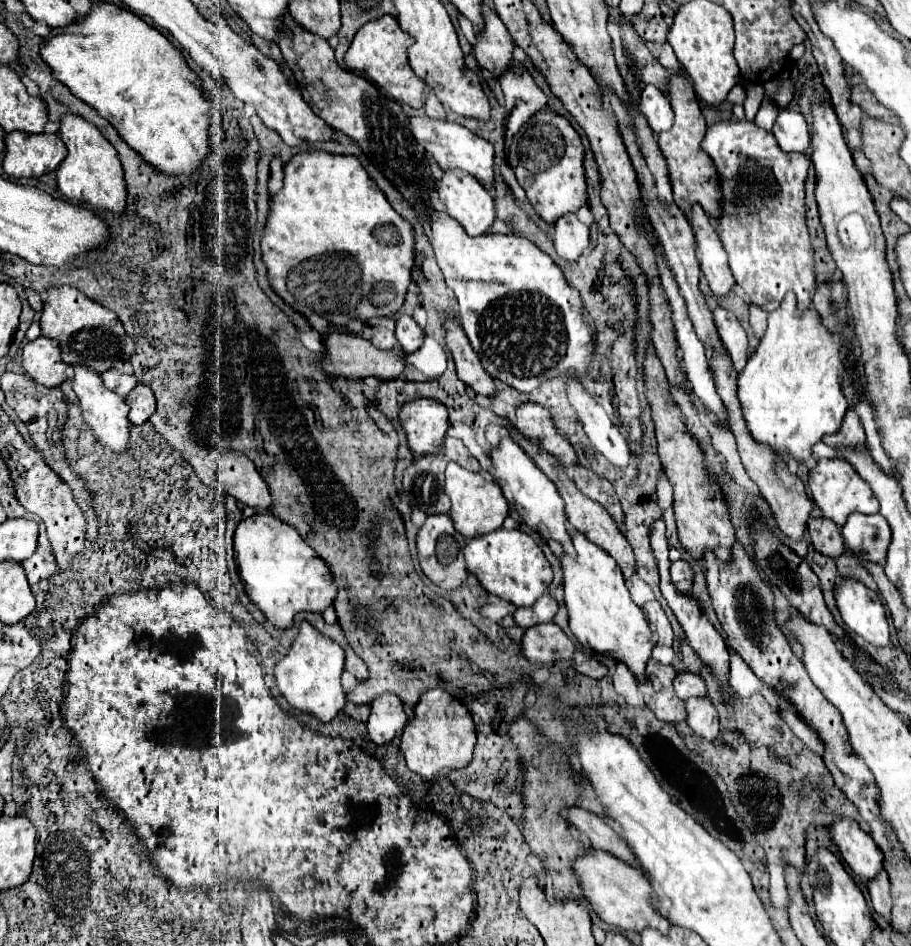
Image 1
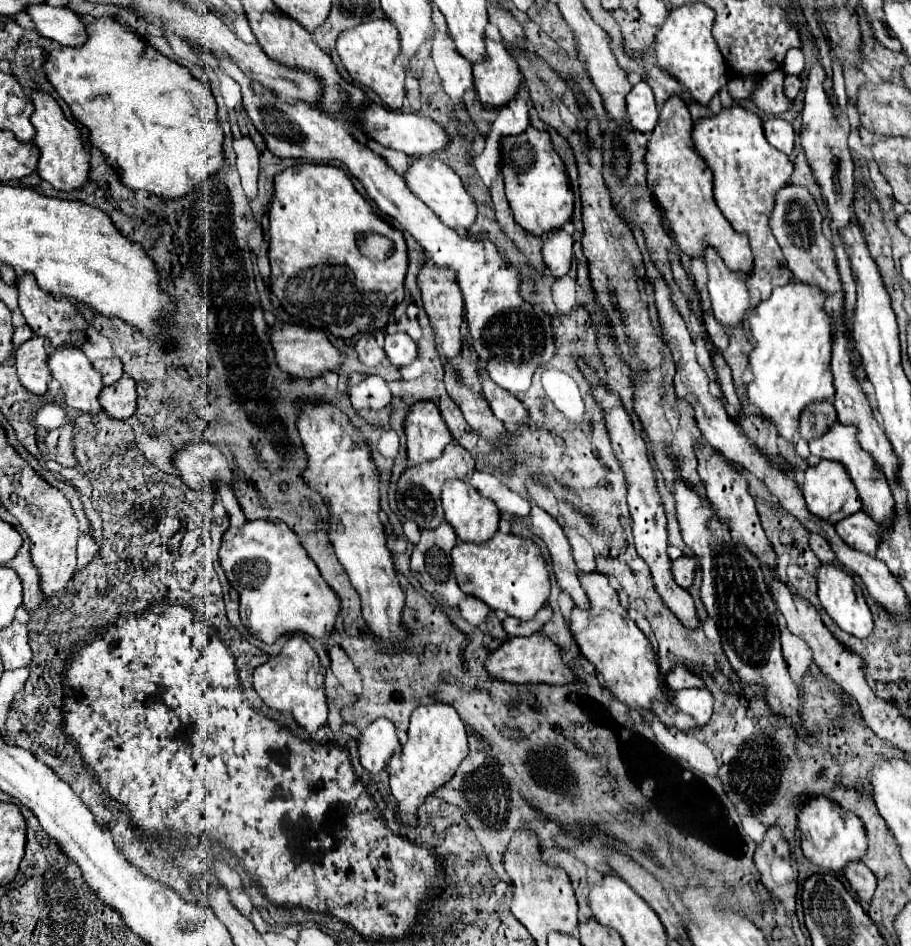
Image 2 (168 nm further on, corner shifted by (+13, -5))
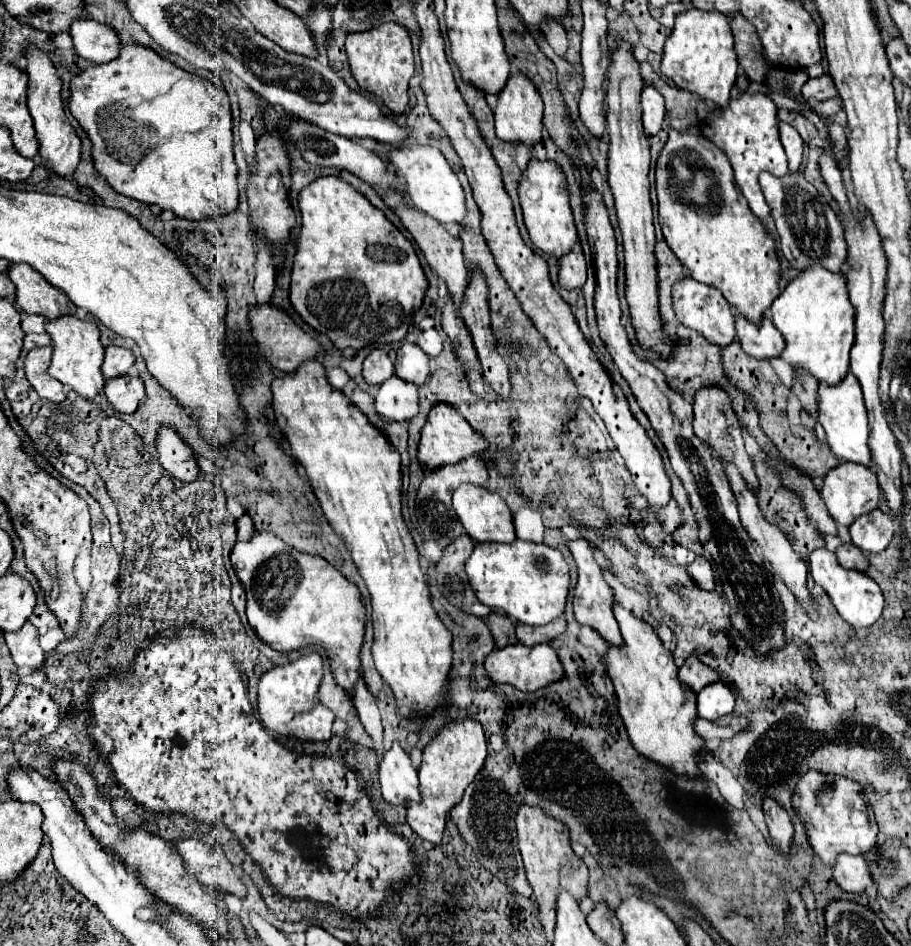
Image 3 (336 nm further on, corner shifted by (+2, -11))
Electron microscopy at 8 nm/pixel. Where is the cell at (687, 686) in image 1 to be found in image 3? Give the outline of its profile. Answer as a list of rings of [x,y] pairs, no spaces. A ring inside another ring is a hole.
[[[689,657],[685,665],[679,669],[679,681],[687,685],[691,691],[699,693],[703,687],[719,681],[719,673],[711,671],[707,665],[703,665],[699,659]]]

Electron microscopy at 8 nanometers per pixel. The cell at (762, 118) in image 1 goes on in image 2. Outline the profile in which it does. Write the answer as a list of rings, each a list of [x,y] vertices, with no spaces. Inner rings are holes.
[[[776,69],[774,73],[766,75],[766,79],[758,85],[756,93],[752,95],[752,101],[764,113],[784,113],[784,111],[792,109],[794,99],[788,99],[784,95],[784,73],[782,73],[782,69]]]

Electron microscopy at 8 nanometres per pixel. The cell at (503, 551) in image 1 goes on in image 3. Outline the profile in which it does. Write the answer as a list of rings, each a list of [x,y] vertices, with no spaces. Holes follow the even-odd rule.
[[[513,541],[511,545],[477,543],[471,557],[465,563],[469,583],[477,599],[491,607],[505,611],[507,617],[527,625],[547,625],[555,617],[563,615],[569,593],[569,567],[561,551],[541,543]]]

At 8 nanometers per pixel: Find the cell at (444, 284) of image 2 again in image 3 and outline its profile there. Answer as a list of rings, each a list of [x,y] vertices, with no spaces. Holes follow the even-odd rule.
[[[387,193],[383,197],[383,201],[401,217],[401,223],[411,231],[415,243],[419,245],[419,249],[423,251],[429,267],[433,269],[433,273],[437,275],[437,279],[443,281],[443,285],[447,287],[447,293],[453,297],[453,299],[463,299],[463,293],[469,285],[469,271],[467,271],[467,265],[465,265],[465,259],[463,259],[463,251],[461,251],[461,239],[449,235],[443,225],[439,225],[435,219],[431,219],[429,215],[423,215],[411,207],[407,207],[401,199],[399,193]]]

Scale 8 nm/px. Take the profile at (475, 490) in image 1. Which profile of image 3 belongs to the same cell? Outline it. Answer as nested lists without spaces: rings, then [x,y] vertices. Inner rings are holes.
[[[467,483],[459,485],[453,493],[453,509],[455,509],[461,525],[465,527],[467,535],[477,543],[485,543],[485,541],[511,543],[517,539],[515,529],[513,529],[513,517],[511,517],[507,503],[497,493],[491,493],[485,487],[467,485]]]

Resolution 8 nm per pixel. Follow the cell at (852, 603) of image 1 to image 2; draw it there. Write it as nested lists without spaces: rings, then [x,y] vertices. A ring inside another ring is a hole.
[[[820,565],[820,569],[816,571],[816,583],[818,583],[818,597],[820,597],[820,603],[822,607],[826,609],[826,613],[834,619],[834,623],[850,633],[850,635],[856,635],[856,637],[868,637],[868,633],[872,633],[872,613],[864,601],[864,595],[862,595],[862,589],[856,585],[856,581],[840,567],[834,567],[834,565]]]

